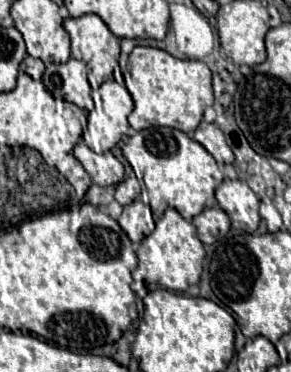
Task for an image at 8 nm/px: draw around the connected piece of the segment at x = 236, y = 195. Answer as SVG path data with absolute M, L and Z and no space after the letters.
M224 180L216 190L220 208L230 216L232 228L256 232L260 224L258 198L252 188L242 180Z

